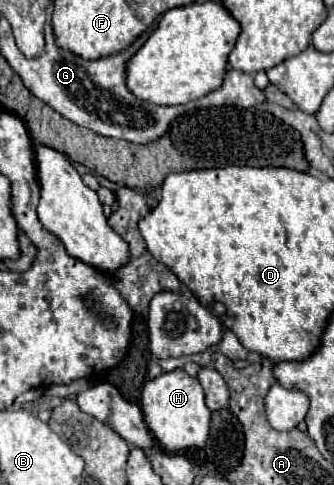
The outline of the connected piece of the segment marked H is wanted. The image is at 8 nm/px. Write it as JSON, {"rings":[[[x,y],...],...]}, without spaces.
{"rings":[[[183,369],[161,373],[159,377],[147,381],[141,393],[141,411],[151,435],[165,451],[203,447],[207,441],[211,411],[205,405],[203,387]]]}

